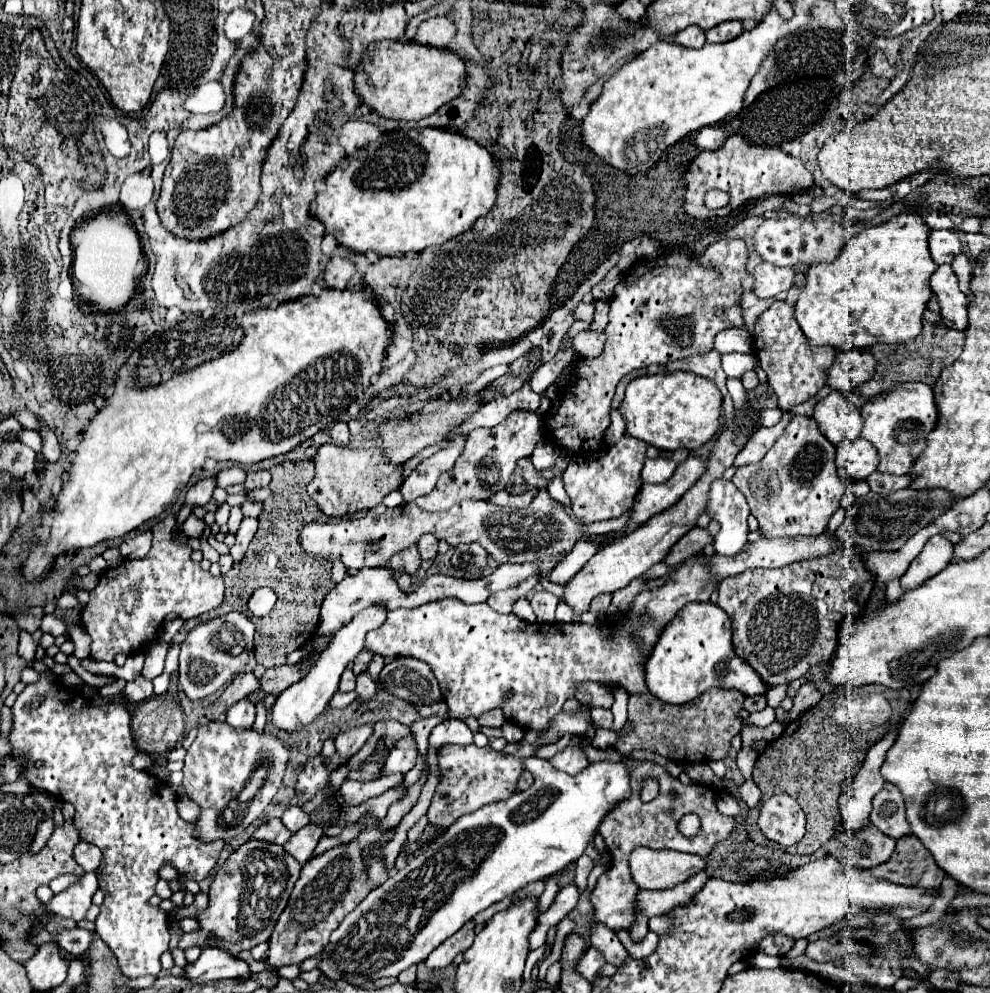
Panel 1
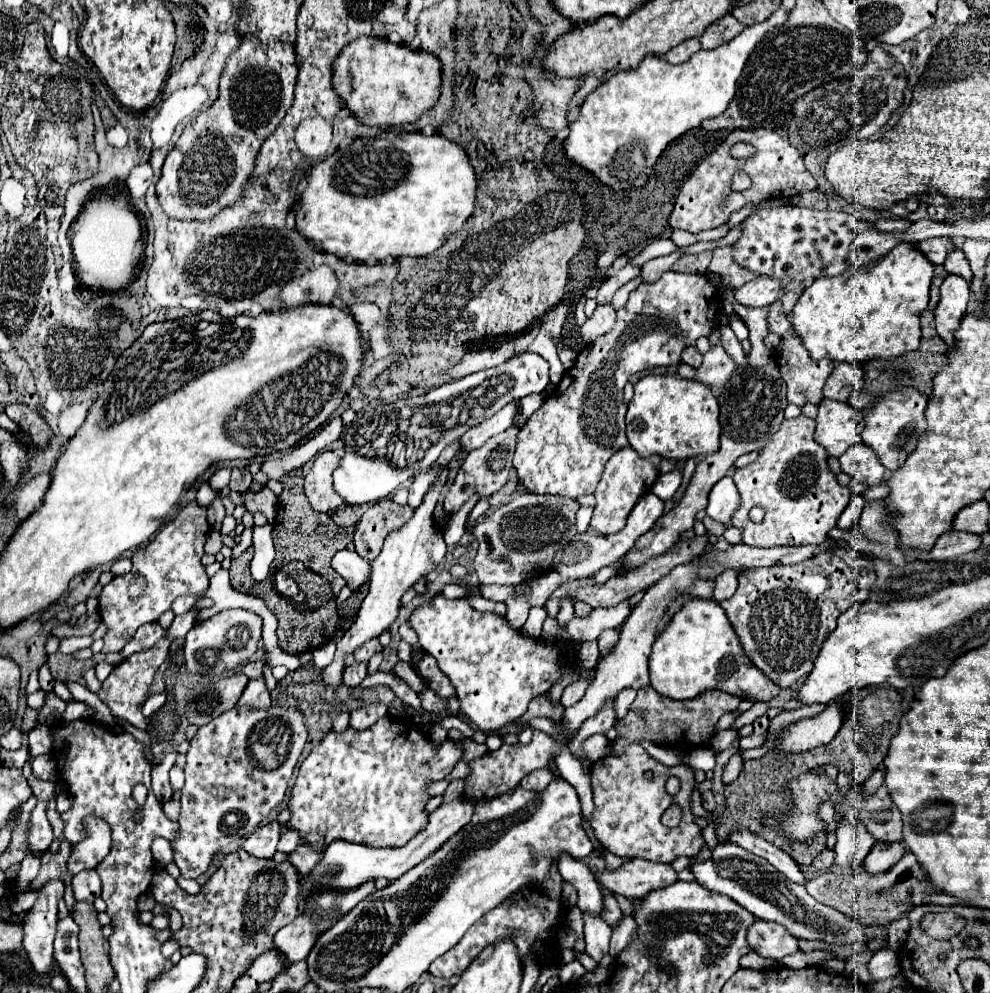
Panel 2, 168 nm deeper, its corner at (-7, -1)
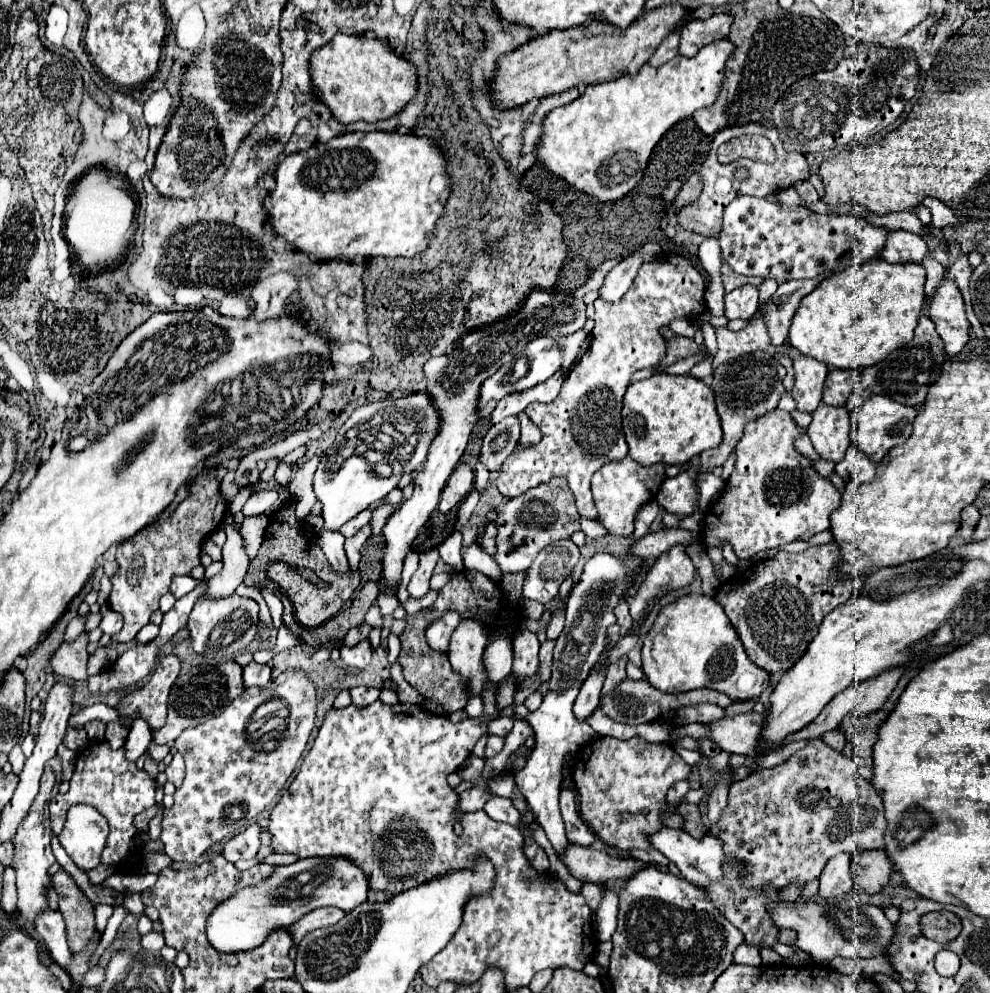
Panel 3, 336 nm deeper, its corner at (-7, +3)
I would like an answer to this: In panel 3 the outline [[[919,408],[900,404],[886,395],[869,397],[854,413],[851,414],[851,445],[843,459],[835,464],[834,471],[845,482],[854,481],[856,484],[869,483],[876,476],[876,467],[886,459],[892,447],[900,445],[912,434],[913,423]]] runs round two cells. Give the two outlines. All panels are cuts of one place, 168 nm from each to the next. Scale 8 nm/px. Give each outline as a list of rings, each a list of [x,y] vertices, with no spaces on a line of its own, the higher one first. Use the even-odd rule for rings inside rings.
[[[886,395],[869,397],[854,413],[851,414],[851,444],[862,451],[874,463],[886,459],[892,447],[900,445],[912,434],[913,423],[919,408],[900,404]]]
[[[853,444],[848,447],[843,459],[835,464],[834,471],[845,482],[854,481],[856,484],[869,483],[876,476],[877,463],[866,457]]]

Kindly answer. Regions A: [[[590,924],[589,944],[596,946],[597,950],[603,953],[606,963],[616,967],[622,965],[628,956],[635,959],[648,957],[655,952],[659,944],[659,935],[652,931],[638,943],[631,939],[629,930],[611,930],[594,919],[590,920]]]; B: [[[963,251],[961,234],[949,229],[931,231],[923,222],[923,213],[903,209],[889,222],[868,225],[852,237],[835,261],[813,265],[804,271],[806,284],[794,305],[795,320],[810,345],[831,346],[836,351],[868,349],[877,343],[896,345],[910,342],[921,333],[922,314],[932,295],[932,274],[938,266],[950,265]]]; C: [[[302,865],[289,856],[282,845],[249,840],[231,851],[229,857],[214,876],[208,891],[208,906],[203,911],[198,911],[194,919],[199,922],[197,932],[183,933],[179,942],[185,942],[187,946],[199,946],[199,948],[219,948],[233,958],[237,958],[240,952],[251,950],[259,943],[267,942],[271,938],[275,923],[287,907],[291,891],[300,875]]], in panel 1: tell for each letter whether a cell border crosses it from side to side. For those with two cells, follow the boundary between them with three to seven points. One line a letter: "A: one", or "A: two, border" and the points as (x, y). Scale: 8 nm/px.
A: two, border (614, 930), (613, 932), (628, 955)
B: two, border (931, 231), (927, 238), (928, 251), (938, 265)
C: one

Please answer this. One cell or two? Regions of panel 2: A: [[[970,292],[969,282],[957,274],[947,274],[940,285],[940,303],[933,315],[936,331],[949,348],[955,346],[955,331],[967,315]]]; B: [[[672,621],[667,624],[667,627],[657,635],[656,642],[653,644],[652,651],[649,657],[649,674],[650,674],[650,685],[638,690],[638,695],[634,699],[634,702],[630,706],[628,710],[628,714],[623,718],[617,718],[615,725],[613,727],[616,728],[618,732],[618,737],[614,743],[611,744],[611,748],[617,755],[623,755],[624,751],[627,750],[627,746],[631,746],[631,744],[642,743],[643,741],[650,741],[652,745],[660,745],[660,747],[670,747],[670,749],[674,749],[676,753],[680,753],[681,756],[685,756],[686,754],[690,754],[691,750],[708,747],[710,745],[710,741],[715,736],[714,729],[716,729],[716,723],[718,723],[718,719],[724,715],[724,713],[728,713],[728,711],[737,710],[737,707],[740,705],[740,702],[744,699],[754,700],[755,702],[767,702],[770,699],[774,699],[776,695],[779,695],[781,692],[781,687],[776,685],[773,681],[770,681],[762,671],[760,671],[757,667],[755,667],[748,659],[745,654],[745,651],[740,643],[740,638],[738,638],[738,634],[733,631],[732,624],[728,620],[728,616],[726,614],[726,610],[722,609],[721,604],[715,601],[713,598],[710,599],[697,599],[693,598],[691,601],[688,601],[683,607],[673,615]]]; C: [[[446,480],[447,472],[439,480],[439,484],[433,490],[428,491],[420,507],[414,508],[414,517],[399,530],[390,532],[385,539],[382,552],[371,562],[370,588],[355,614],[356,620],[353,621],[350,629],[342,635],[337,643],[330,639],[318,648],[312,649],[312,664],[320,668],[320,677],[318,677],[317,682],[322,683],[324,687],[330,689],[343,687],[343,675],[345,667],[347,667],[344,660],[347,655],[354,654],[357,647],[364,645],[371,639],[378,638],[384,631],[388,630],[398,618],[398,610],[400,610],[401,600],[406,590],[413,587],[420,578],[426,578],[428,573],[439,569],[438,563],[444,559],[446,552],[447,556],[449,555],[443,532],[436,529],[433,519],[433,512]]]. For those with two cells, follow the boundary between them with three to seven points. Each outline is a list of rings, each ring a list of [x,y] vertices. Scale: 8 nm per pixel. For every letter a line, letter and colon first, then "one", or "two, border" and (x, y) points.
A: one
B: two, border (650, 684), (660, 694), (677, 700), (693, 698), (711, 689), (720, 689), (743, 699)
C: two, border (336, 643), (332, 660), (320, 669)

